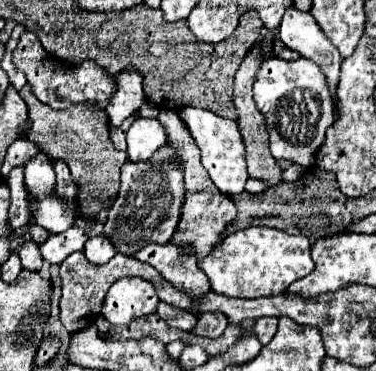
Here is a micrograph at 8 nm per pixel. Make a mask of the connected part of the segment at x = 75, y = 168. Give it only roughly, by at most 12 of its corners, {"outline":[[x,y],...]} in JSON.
{"outline":[[27,102],[27,138],[71,168],[77,214],[93,226],[119,192],[127,154],[107,114]]}

